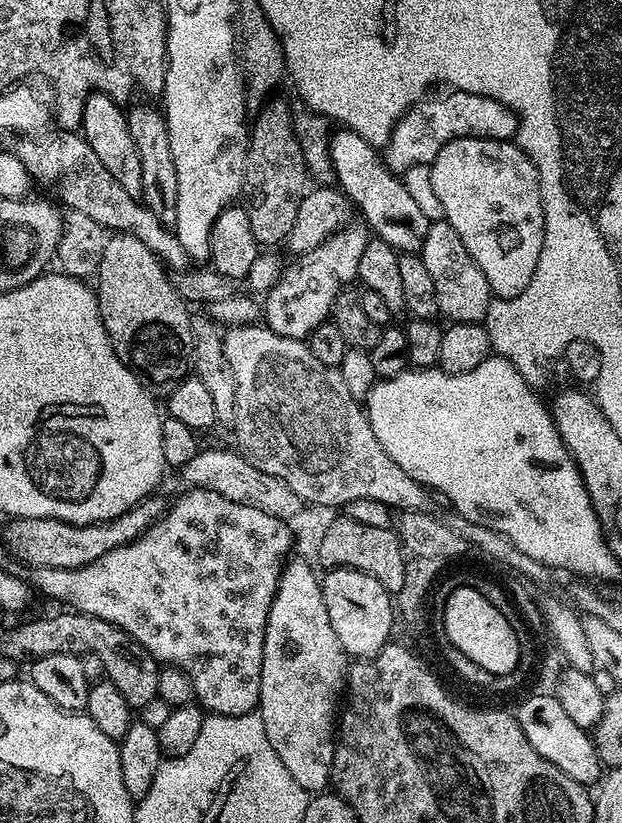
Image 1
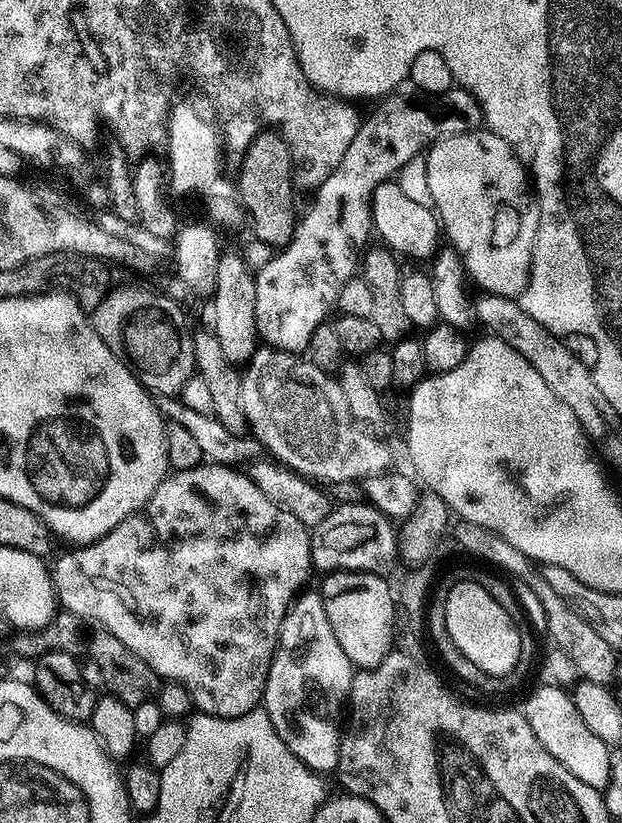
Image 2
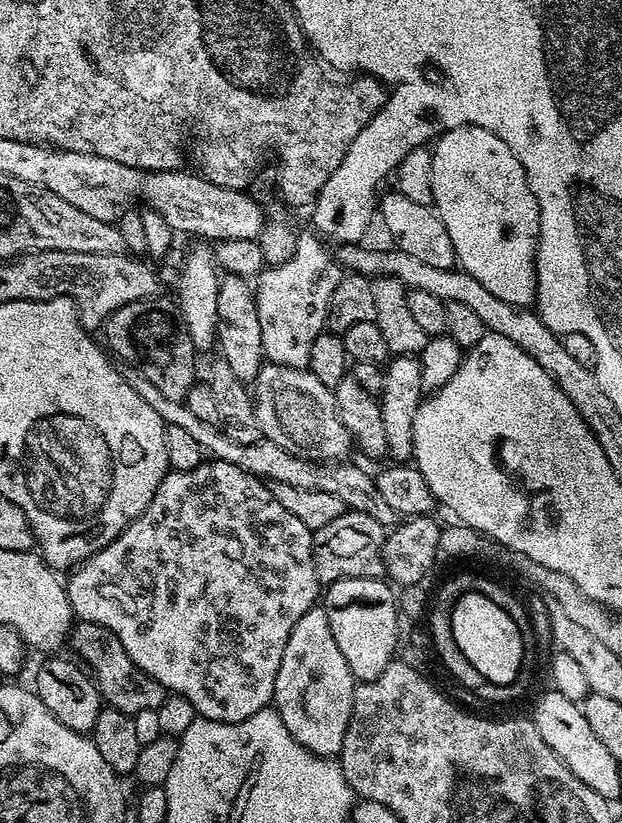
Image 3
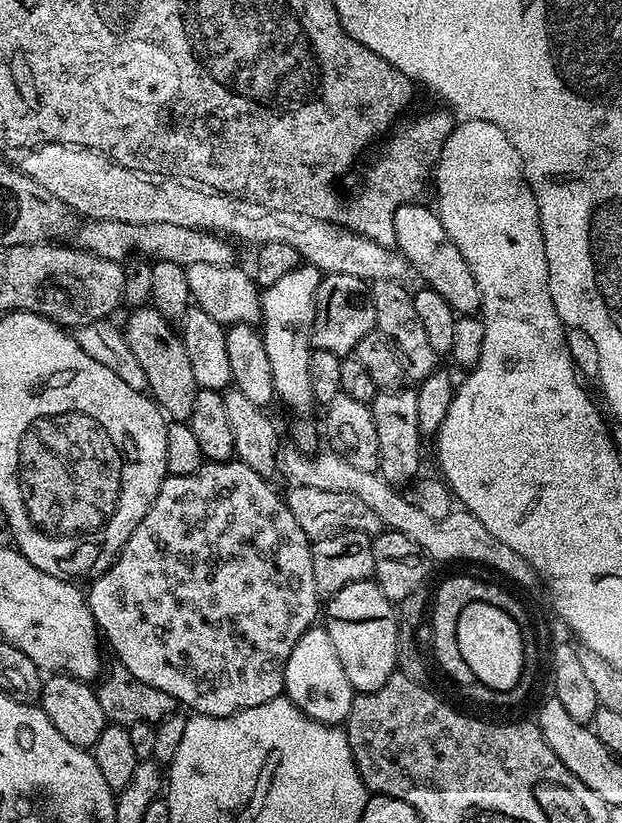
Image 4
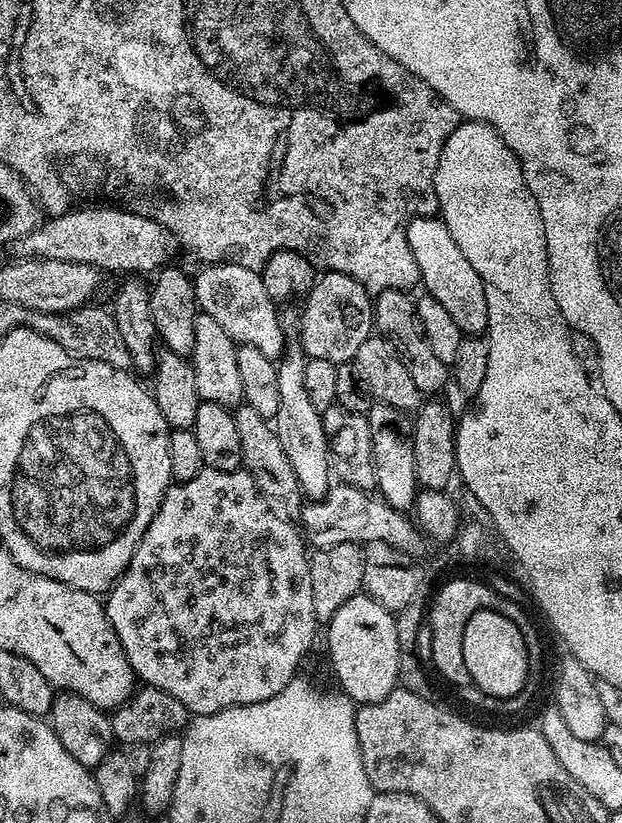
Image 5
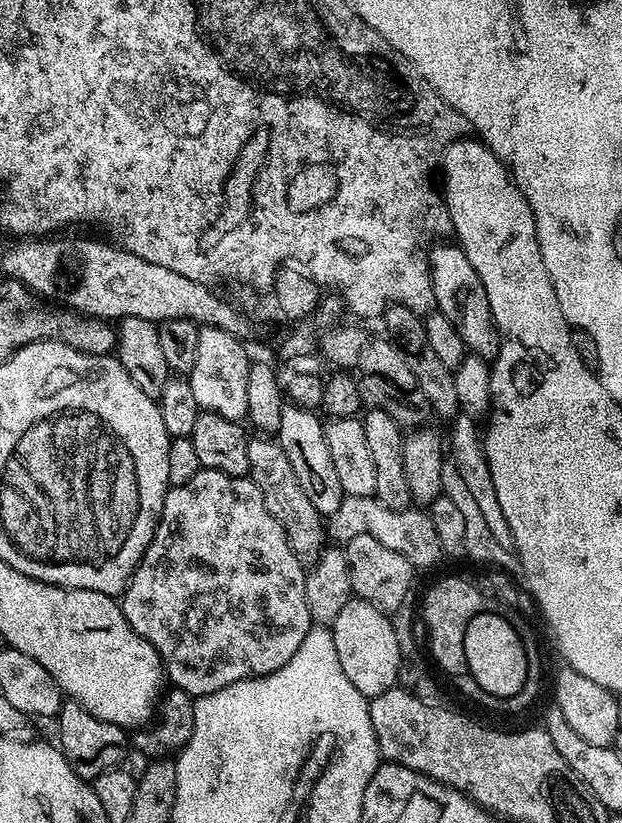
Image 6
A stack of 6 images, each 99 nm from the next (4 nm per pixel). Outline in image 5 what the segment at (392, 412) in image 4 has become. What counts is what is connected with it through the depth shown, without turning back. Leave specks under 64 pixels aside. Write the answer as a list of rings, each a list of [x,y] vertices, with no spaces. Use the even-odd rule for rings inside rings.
[[[373,403],[366,413],[370,426],[370,442],[374,442],[375,491],[391,508],[407,513],[416,507],[418,474],[414,470],[414,442],[407,420],[394,406]]]

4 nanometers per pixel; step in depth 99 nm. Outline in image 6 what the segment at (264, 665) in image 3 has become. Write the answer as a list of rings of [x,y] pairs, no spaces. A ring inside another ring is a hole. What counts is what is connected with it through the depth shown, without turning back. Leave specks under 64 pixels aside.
[[[201,468],[198,474],[194,474],[194,478],[190,478],[190,482],[177,488],[169,487],[164,496],[162,514],[154,538],[144,551],[132,579],[128,581],[119,606],[124,611],[128,625],[142,638],[146,638],[146,642],[150,642],[150,646],[154,646],[154,650],[160,655],[167,679],[169,676],[175,687],[186,690],[194,698],[199,698],[206,694],[214,694],[239,680],[268,676],[271,672],[277,672],[282,666],[286,666],[286,662],[290,662],[290,658],[298,654],[298,646],[302,646],[306,634],[314,627],[312,615],[306,606],[305,575],[305,565],[300,564],[298,558],[294,558],[294,550],[290,550],[290,542],[282,526],[276,521],[274,514],[266,510],[266,502],[262,498],[259,486],[248,476],[231,476],[218,470]]]

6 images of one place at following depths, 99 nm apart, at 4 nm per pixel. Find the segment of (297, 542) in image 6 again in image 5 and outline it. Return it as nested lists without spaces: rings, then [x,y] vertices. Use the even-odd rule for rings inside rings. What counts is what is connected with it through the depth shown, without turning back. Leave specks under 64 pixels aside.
[[[241,403],[234,412],[238,422],[238,438],[242,438],[243,467],[254,478],[261,492],[285,517],[299,517],[302,507],[302,493],[298,474],[294,474],[294,466],[290,466],[290,458],[286,458],[286,450],[282,450],[282,442],[278,442],[272,420],[262,418],[254,406]]]

